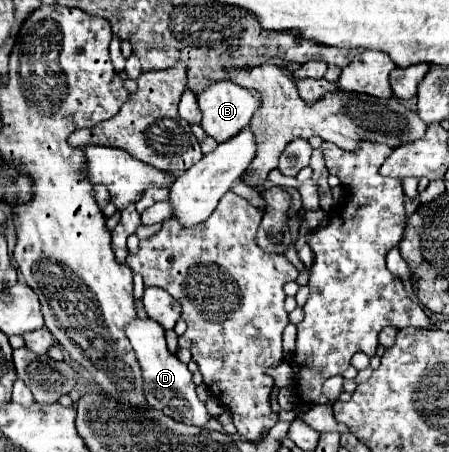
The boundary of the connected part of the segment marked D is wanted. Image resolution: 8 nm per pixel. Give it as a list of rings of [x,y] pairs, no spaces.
[[[136,317],[134,321],[130,321],[130,325],[126,325],[124,333],[126,333],[126,337],[136,353],[136,359],[140,363],[140,369],[142,369],[146,401],[154,409],[160,409],[162,413],[166,413],[168,417],[172,417],[180,423],[206,427],[208,419],[210,419],[206,405],[196,397],[196,385],[192,383],[192,373],[188,371],[186,363],[182,363],[174,353],[168,351],[164,327],[158,325],[158,321],[150,319],[150,317],[146,317],[146,319]]]

